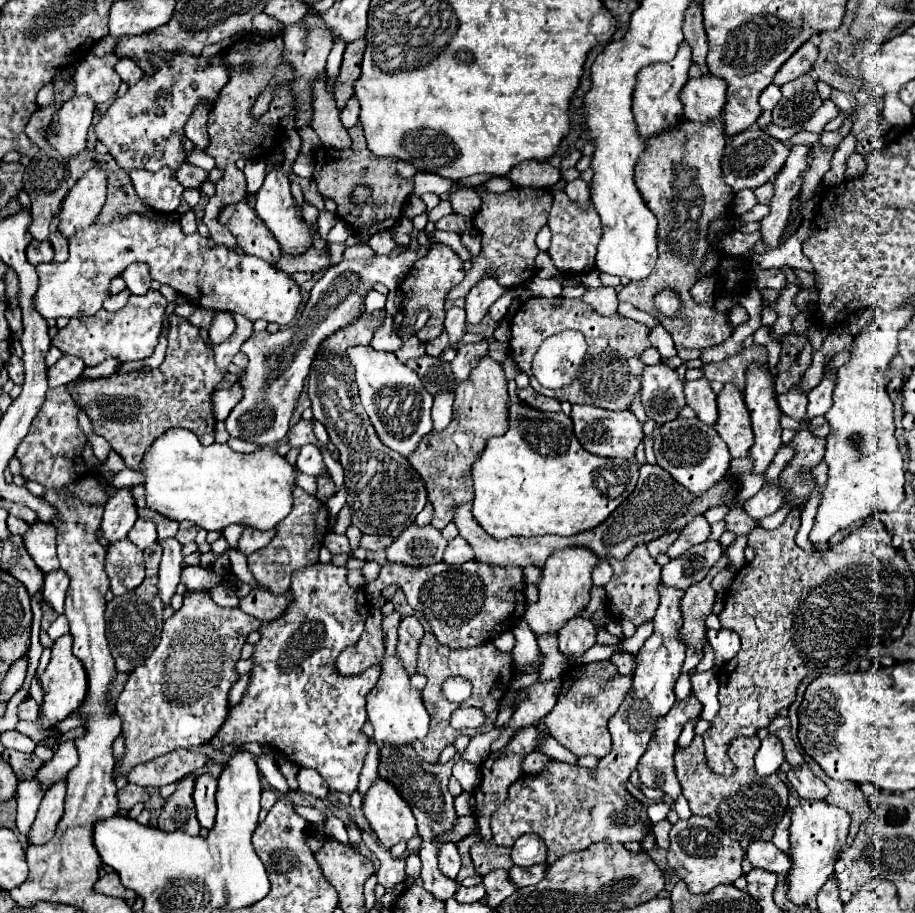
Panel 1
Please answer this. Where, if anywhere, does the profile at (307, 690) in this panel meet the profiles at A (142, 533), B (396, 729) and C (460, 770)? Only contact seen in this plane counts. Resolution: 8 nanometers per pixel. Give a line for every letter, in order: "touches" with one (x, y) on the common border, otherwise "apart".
A: apart
B: touches (371, 690)
C: apart

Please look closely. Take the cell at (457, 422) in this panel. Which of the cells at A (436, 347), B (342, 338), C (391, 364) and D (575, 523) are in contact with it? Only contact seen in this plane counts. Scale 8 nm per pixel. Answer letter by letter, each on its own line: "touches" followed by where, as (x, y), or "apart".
A: apart
B: touches (420, 477)
C: touches (418, 443)
D: touches (488, 439)

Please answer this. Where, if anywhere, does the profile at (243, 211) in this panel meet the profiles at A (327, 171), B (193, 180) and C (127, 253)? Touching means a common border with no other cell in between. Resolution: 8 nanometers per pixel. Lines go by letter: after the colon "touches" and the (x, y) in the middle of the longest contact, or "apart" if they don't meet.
A: apart
B: apart
C: touches (257, 257)

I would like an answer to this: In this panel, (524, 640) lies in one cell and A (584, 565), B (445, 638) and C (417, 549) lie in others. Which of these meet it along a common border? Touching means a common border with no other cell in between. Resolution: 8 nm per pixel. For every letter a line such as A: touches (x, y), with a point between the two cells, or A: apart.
A: touches (530, 627)
B: touches (517, 624)
C: apart

